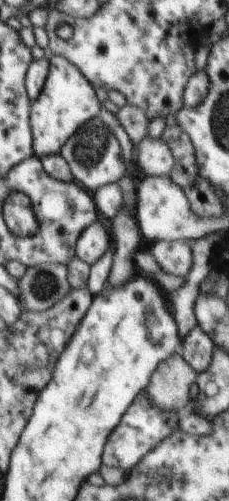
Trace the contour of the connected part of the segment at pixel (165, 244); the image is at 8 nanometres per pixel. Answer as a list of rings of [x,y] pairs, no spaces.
[[[156,241],[150,253],[164,273],[185,278],[193,262],[193,241]]]

